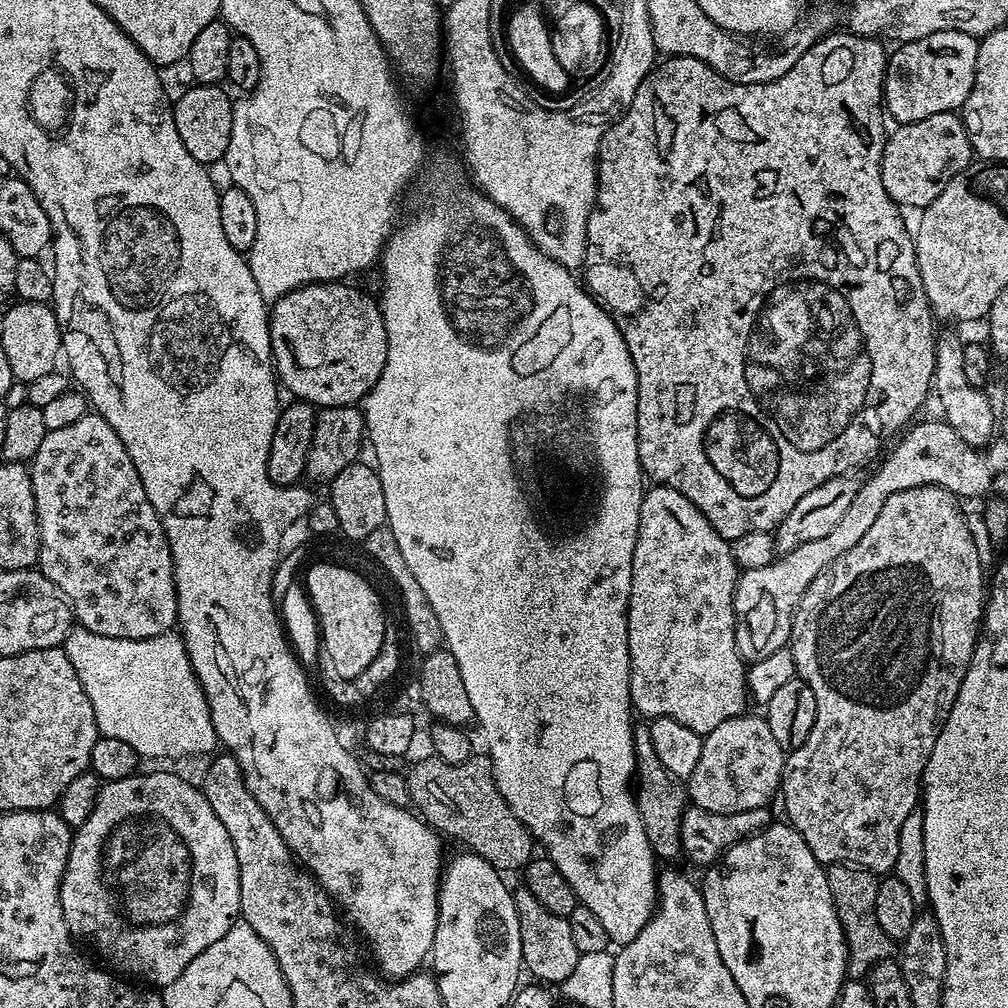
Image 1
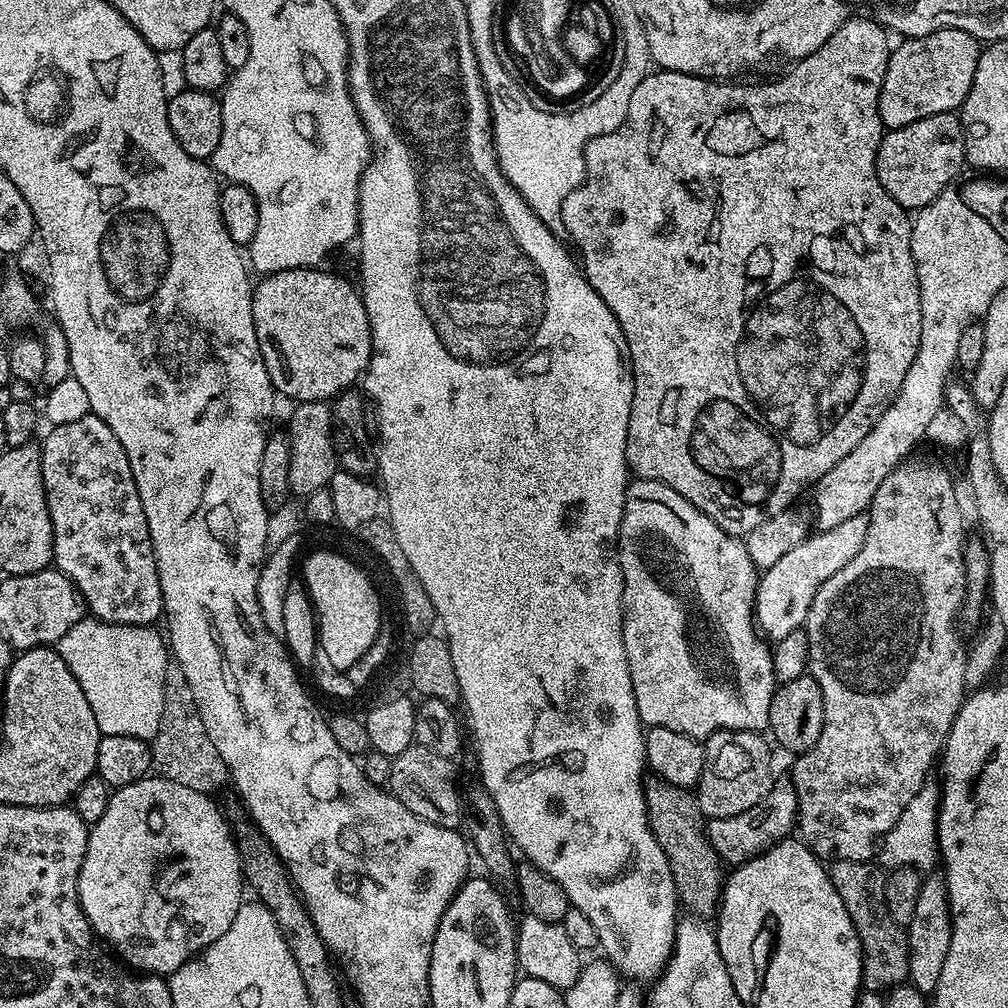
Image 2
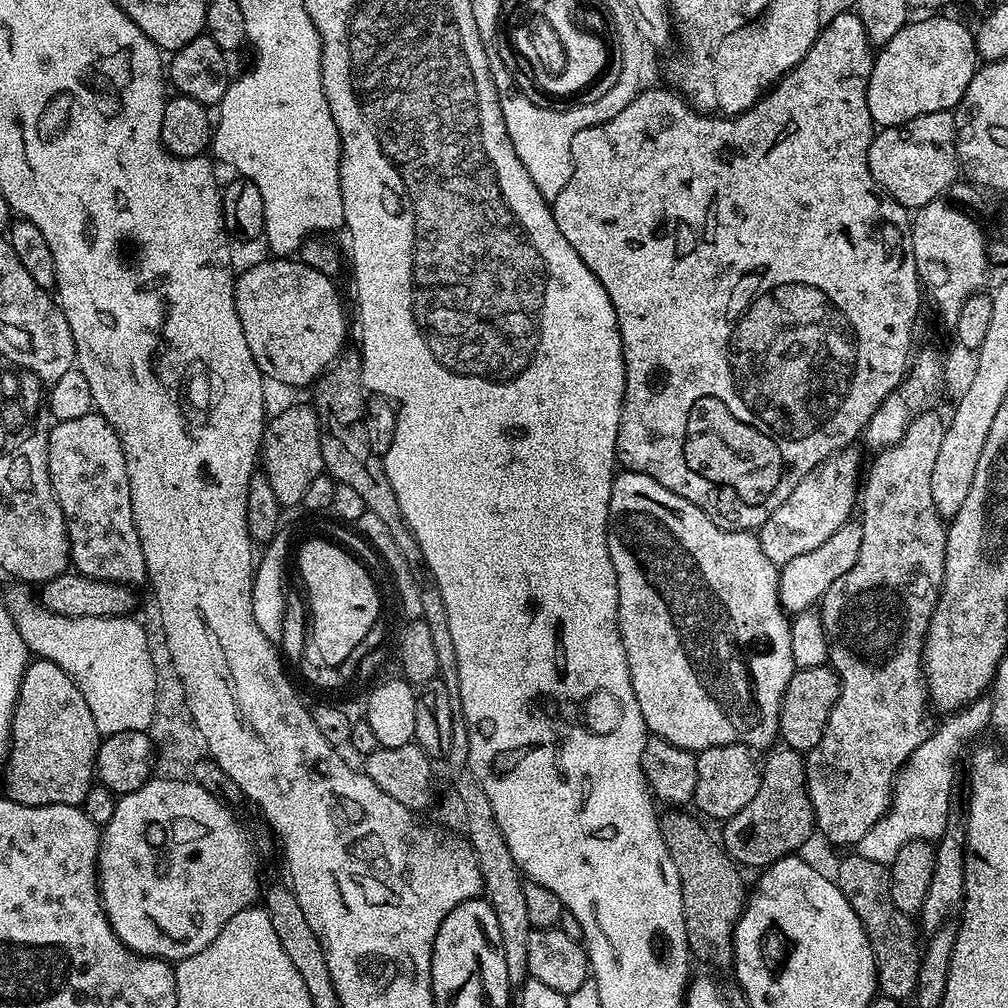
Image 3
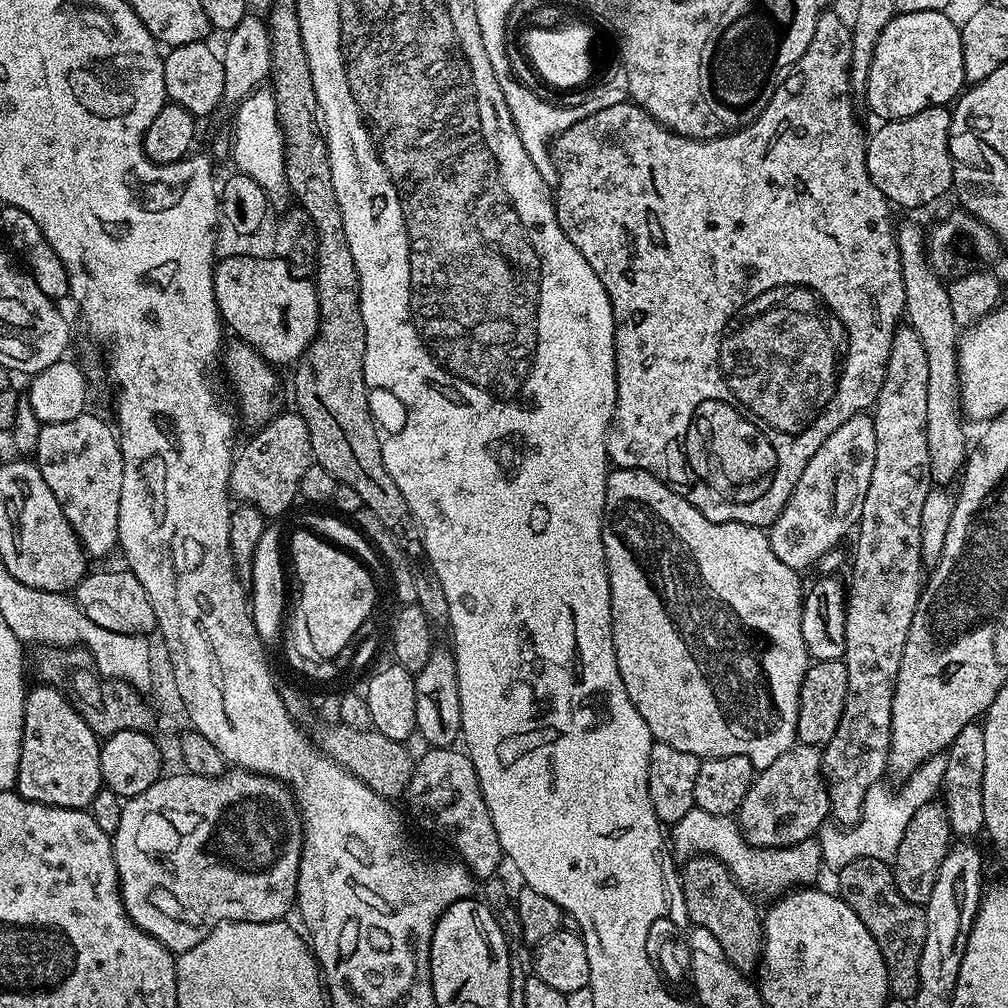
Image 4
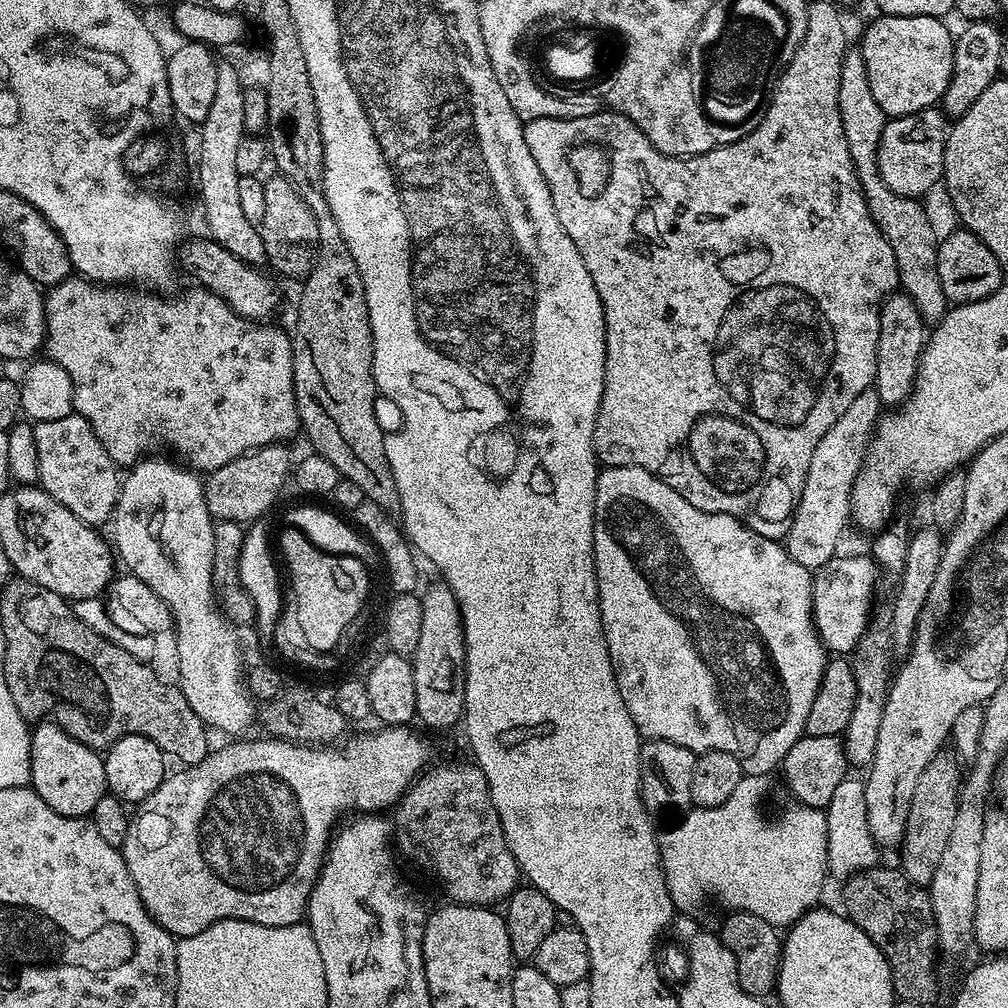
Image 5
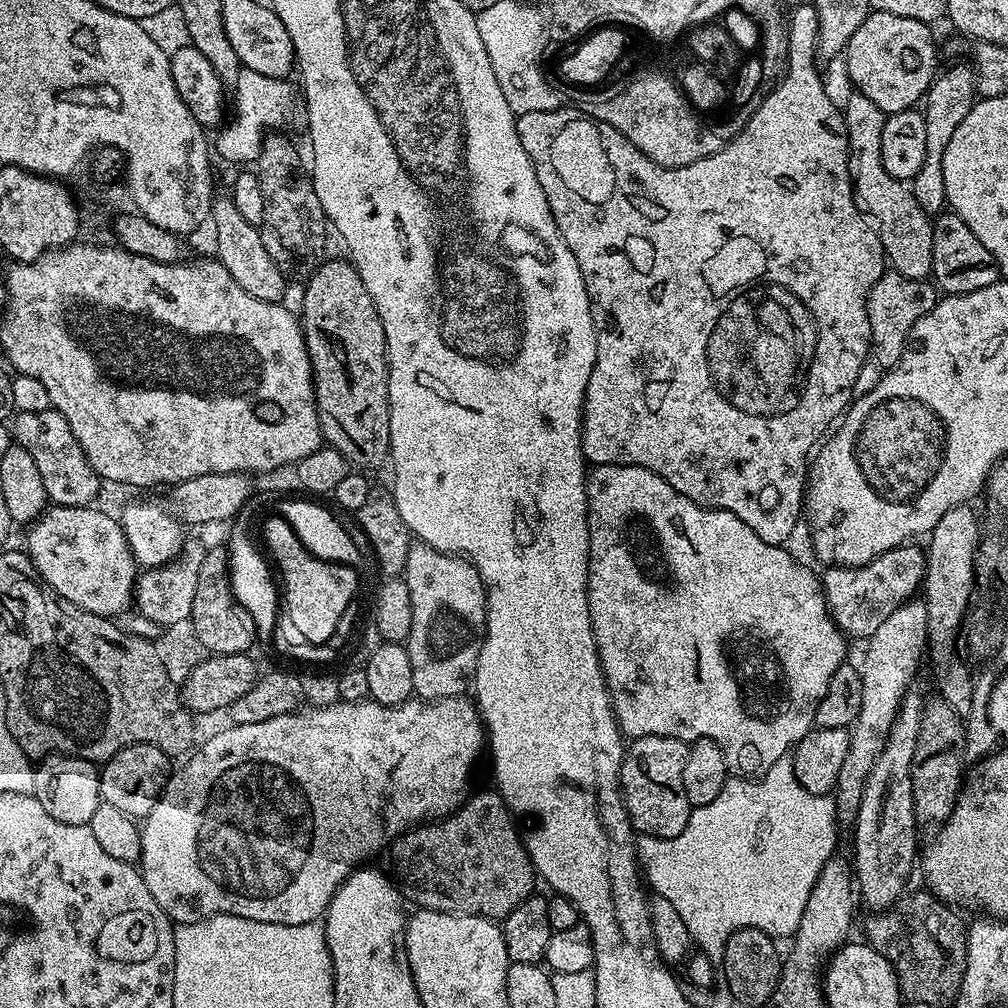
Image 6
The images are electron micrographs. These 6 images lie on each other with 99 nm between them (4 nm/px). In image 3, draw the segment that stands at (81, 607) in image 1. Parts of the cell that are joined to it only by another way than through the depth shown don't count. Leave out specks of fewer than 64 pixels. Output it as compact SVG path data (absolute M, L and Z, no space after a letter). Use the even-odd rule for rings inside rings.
M95 410L82 418L57 422L48 432L48 473L66 522L71 567L95 580L143 585L148 571L134 526L126 458L110 422Z

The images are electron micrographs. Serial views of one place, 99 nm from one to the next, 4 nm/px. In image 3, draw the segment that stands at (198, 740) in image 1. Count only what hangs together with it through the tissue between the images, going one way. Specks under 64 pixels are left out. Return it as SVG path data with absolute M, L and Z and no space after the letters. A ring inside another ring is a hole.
M20 582L11 586L2 604L14 626L18 626L22 642L26 642L33 657L49 660L66 670L78 690L82 690L101 737L147 730L155 714L158 665L151 661L154 648L148 645L148 632L136 618L70 618L54 614L40 603L31 587Z

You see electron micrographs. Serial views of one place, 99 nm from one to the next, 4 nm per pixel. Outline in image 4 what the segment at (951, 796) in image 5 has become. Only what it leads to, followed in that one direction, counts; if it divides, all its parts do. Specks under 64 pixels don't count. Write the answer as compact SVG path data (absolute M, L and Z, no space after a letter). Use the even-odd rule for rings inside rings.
M933 802L922 806L910 818L910 826L906 826L906 834L902 834L902 843L898 845L898 854L891 861L892 873L898 894L911 904L925 905L934 891L934 878L938 878L938 866L942 866L942 858L946 858L954 837L943 803Z

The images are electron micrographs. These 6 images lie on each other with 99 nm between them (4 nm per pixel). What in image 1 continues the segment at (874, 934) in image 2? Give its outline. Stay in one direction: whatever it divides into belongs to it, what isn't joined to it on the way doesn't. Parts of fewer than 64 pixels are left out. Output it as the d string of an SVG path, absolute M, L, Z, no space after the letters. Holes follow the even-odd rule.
M829 864L826 871L838 922L842 922L842 930L848 943L847 979L864 980L870 975L875 964L893 959L894 956L894 942L886 934L886 930L878 926L878 917L874 914L880 880L877 873L857 868L855 864Z

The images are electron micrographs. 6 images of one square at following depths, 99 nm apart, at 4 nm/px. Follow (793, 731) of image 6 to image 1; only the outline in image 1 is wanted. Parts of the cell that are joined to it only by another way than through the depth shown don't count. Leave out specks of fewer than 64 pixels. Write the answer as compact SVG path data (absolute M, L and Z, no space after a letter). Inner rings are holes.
M652 486L645 491L642 498L642 514L638 518L638 540L634 546L634 562L632 563L632 581L630 582L630 598L628 599L628 649L630 650L630 694L632 707L644 718L674 718L674 722L682 722L682 726L690 726L700 736L707 736L714 726L722 726L735 716L745 715L748 695L748 674L746 661L736 649L736 611L734 610L734 594L736 593L736 577L738 569L732 557L732 545L710 526L700 511L678 490L663 486Z

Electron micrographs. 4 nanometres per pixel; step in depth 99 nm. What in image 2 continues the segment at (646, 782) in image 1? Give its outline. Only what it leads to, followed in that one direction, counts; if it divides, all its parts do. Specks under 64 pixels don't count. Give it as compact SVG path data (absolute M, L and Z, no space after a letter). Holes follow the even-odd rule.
M659 778L647 781L644 801L648 825L658 846L662 846L662 854L666 854L666 862L674 878L677 901L683 907L685 904L692 911L689 913L693 917L715 917L720 907L720 895L724 893L726 868L720 855L714 850L714 846L710 846L706 831L706 817L700 811L700 803L689 789L674 786Z

